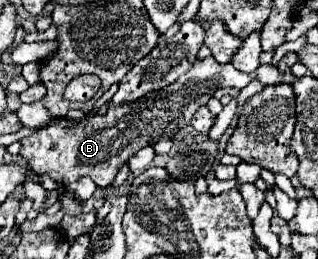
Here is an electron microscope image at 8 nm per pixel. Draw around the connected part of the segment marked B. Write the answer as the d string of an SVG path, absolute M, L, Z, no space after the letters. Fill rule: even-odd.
M208 56L208 72L200 70L204 62L198 60L196 74L186 72L180 76L174 84L168 88L162 88L158 92L152 92L128 106L110 106L106 114L94 114L80 122L68 120L68 118L54 118L50 124L38 128L32 136L22 138L22 150L20 154L30 162L32 170L36 174L50 176L58 186L68 186L70 182L76 182L82 176L92 178L98 186L106 188L112 184L116 172L128 158L138 152L142 146L156 144L162 136L170 132L178 132L186 124L190 124L190 118L194 112L190 108L198 108L200 104L206 104L206 90L210 88L244 88L252 80L260 80L264 86L268 84L280 84L280 82L296 82L296 76L288 68L286 72L280 72L276 66L258 66L254 72L240 72L230 62L218 64L212 56ZM198 82L198 88L188 88L188 84Z

